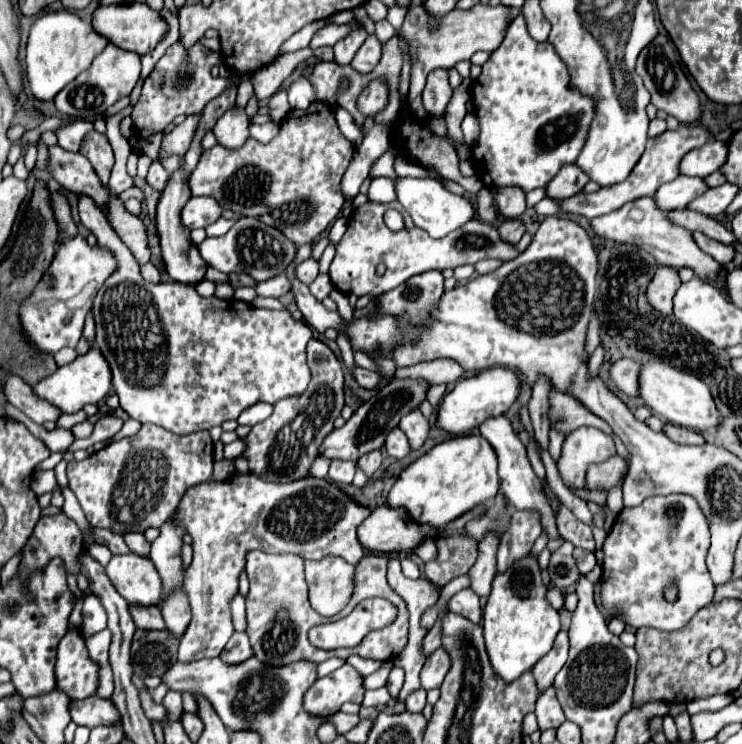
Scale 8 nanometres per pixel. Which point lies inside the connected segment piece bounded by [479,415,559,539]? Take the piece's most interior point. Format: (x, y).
(519, 484)

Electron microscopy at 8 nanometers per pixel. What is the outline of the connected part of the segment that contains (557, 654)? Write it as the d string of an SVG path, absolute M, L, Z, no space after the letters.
M561 629L555 643L553 643L553 647L551 647L551 651L537 663L537 667L533 667L537 685L539 685L541 691L545 691L545 687L549 687L553 683L555 675L565 665L567 651L569 651L569 637L567 637L567 631Z

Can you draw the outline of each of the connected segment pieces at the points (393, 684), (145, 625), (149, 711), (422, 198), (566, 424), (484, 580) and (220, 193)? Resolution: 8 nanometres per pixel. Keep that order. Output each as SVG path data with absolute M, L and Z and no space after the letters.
M394 667L388 677L386 688L393 699L396 699L403 686L405 673L402 670Z
M129 603L129 613L133 615L133 621L139 629L167 629L165 621L161 619L159 605L143 607L139 603Z
M143 688L139 692L139 698L141 701L142 709L148 719L150 720L154 719L158 721L164 719L166 715L165 708L163 707L162 704L156 704L152 700L147 688Z
M401 177L397 183L397 199L401 205L409 211L413 223L421 229L425 229L433 239L441 239L455 231L457 227L465 225L475 217L475 207L461 195L455 195L447 191L439 181L433 179L411 179L411 177Z
M551 391L549 393L549 425L555 431L561 431L561 435L569 435L571 431L583 427L583 425L593 425L609 435L613 435L613 429L593 415L583 403L579 403L573 395L561 393L561 391Z
M489 531L479 543L477 563L469 571L471 589L479 597L487 597L491 591L491 581L493 581L493 575L497 573L497 567L495 567L497 565L497 545L499 545L497 533Z
M313 101L307 109L291 109L281 121L279 133L269 143L259 143L257 139L249 137L239 149L225 149L215 145L213 149L203 151L189 185L193 195L213 195L223 209L261 219L265 225L275 225L285 235L289 235L293 243L301 245L307 241L313 243L339 215L345 203L339 185L349 163L351 143L339 131L333 109L323 101Z

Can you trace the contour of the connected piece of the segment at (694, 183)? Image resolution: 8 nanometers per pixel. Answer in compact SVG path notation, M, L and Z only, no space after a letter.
M679 175L677 179L661 185L655 191L655 205L661 211L675 211L683 209L689 201L693 201L697 195L705 193L709 187L705 185L703 179L699 177L683 177Z

